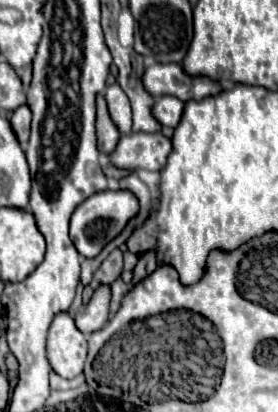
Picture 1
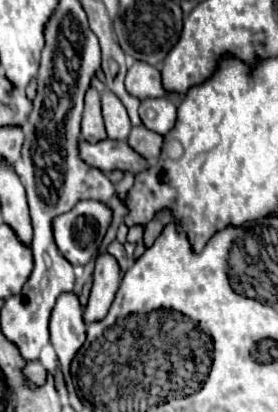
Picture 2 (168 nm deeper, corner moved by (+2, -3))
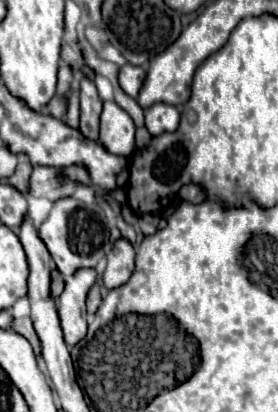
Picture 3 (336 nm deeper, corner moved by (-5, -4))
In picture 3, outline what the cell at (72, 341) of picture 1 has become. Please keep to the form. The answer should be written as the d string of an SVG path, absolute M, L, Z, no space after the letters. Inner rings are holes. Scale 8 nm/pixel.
M80 268L66 280L64 292L58 296L56 306L68 346L74 346L86 336L86 294L94 282L96 270Z

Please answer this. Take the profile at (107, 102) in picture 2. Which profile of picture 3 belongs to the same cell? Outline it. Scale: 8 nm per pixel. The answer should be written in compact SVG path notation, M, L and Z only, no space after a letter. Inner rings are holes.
M104 102L98 142L116 156L130 156L136 148L132 118L116 102Z

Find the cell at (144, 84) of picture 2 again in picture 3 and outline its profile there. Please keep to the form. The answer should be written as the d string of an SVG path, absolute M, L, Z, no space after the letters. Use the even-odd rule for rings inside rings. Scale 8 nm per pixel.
M132 64L120 66L120 72L118 72L118 84L120 84L120 88L122 88L128 96L132 96L132 98L138 96L144 78L146 78L146 70L144 70L144 68L132 66Z

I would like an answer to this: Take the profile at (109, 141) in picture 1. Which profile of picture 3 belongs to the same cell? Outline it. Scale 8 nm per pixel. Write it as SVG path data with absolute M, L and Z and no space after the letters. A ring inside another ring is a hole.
M80 80L80 132L84 138L98 138L98 122L102 114L102 100L96 92L96 86L88 80Z

